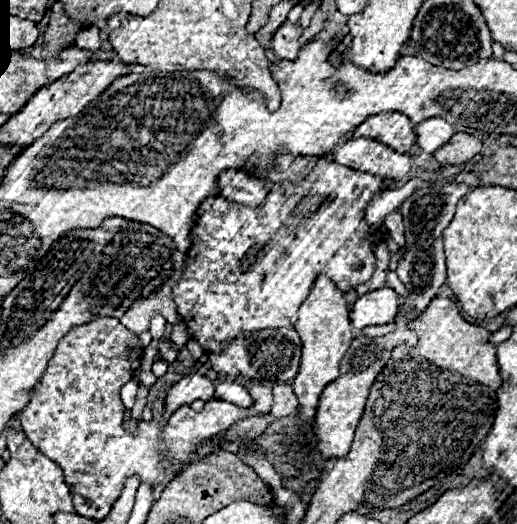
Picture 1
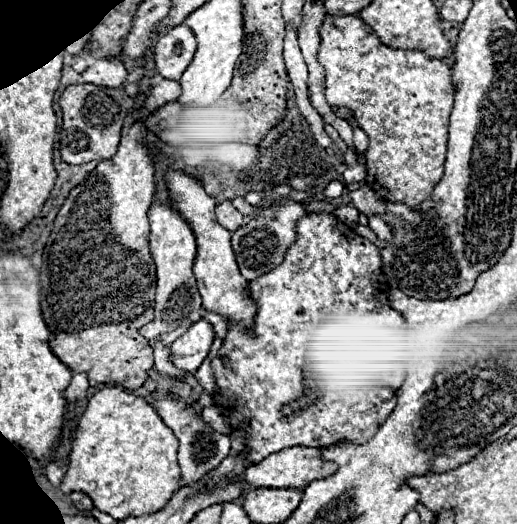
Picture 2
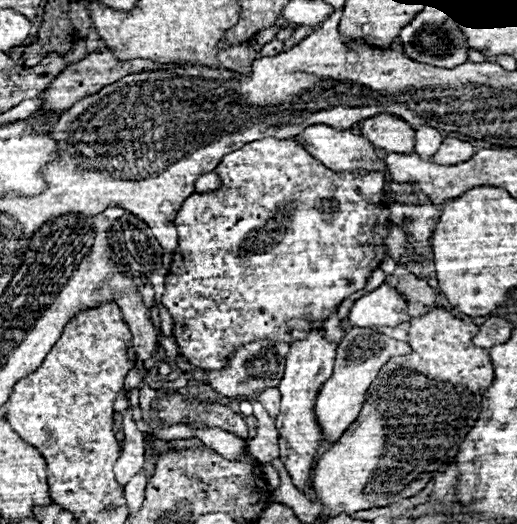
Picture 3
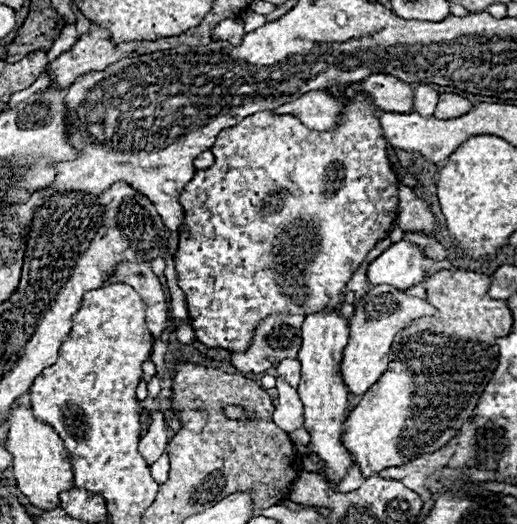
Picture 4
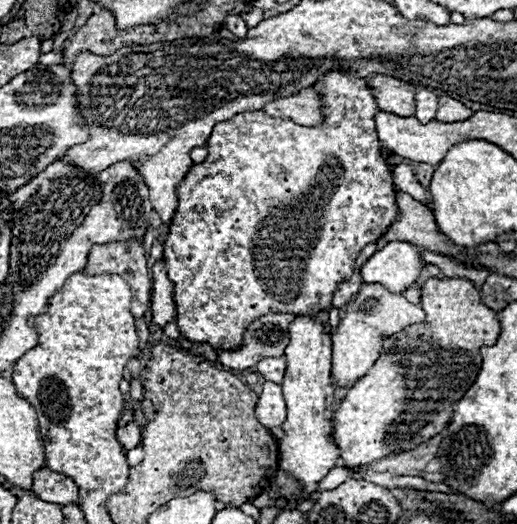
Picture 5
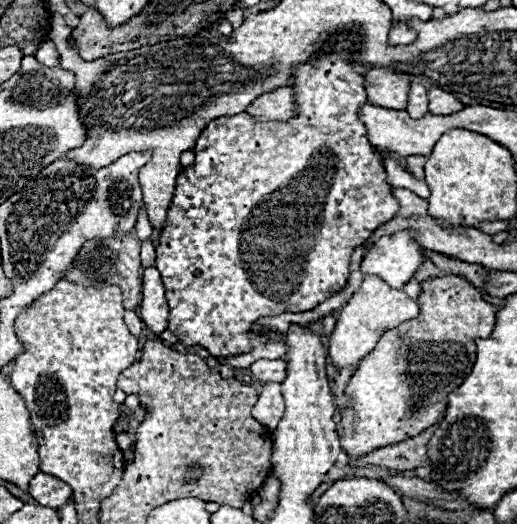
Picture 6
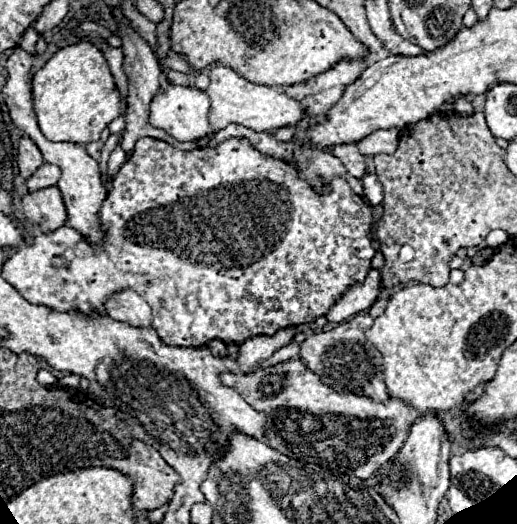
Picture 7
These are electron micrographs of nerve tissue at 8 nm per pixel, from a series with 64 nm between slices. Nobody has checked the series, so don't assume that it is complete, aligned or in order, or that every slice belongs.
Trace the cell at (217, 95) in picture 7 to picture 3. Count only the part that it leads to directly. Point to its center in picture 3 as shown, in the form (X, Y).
(365, 351)

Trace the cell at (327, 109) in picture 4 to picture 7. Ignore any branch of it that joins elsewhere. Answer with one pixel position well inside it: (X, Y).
(127, 305)

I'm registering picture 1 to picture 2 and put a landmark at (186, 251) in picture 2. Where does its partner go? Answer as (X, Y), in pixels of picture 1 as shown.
(336, 391)

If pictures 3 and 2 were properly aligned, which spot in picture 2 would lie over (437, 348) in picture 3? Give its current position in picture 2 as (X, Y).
(115, 349)

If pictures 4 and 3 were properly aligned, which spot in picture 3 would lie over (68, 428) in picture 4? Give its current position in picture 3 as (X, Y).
(44, 438)

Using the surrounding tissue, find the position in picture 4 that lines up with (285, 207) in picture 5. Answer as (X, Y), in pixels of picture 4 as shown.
(293, 210)

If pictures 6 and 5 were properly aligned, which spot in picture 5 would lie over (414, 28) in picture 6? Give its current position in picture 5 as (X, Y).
(428, 33)

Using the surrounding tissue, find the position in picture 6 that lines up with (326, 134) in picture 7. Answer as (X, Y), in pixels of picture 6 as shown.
(305, 364)

